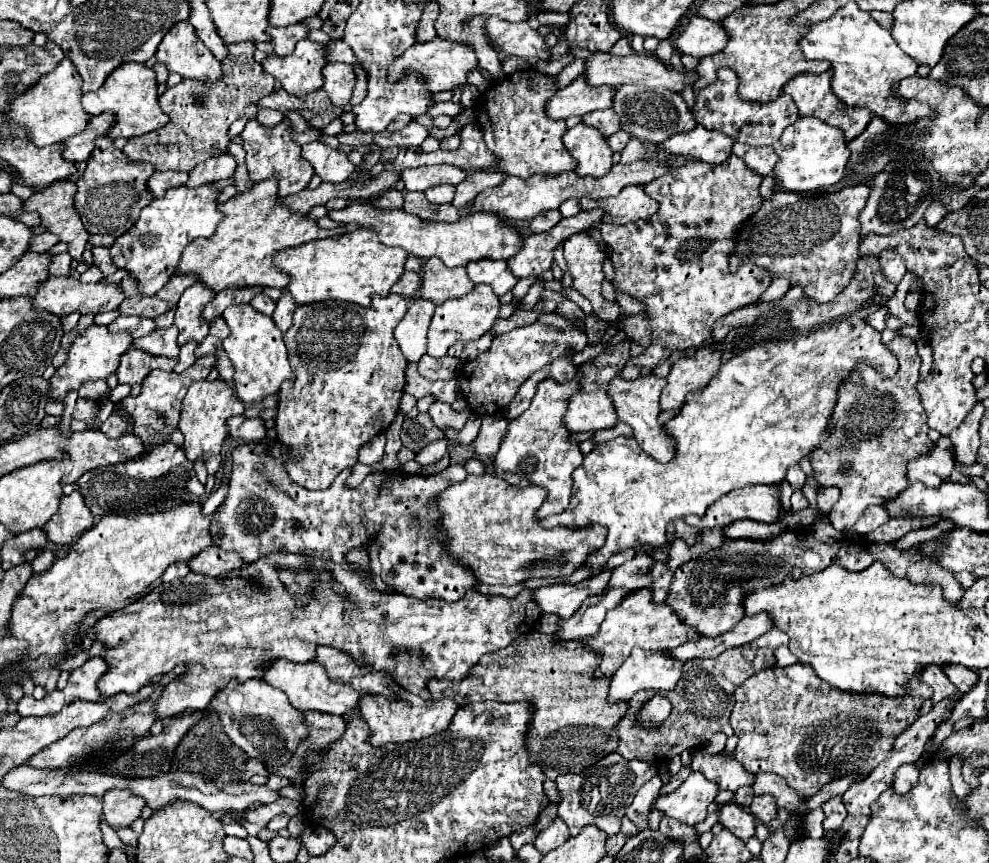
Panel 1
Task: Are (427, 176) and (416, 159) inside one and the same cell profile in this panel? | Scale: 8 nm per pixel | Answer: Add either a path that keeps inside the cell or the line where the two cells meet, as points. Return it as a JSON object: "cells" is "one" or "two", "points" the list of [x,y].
{"cells":"two","points":[[399,172],[406,167],[414,168],[421,166],[443,164],[459,167],[460,169],[463,169],[467,172]]}

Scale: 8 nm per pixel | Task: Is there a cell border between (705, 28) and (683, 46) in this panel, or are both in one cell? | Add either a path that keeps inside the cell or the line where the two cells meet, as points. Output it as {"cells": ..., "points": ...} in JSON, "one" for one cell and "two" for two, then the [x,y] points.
{"cells":"one","points":[[694,36]]}

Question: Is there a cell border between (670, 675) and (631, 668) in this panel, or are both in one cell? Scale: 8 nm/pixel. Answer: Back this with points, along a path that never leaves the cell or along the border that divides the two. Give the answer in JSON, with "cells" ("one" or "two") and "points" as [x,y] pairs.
{"cells":"one","points":[[650,679]]}

